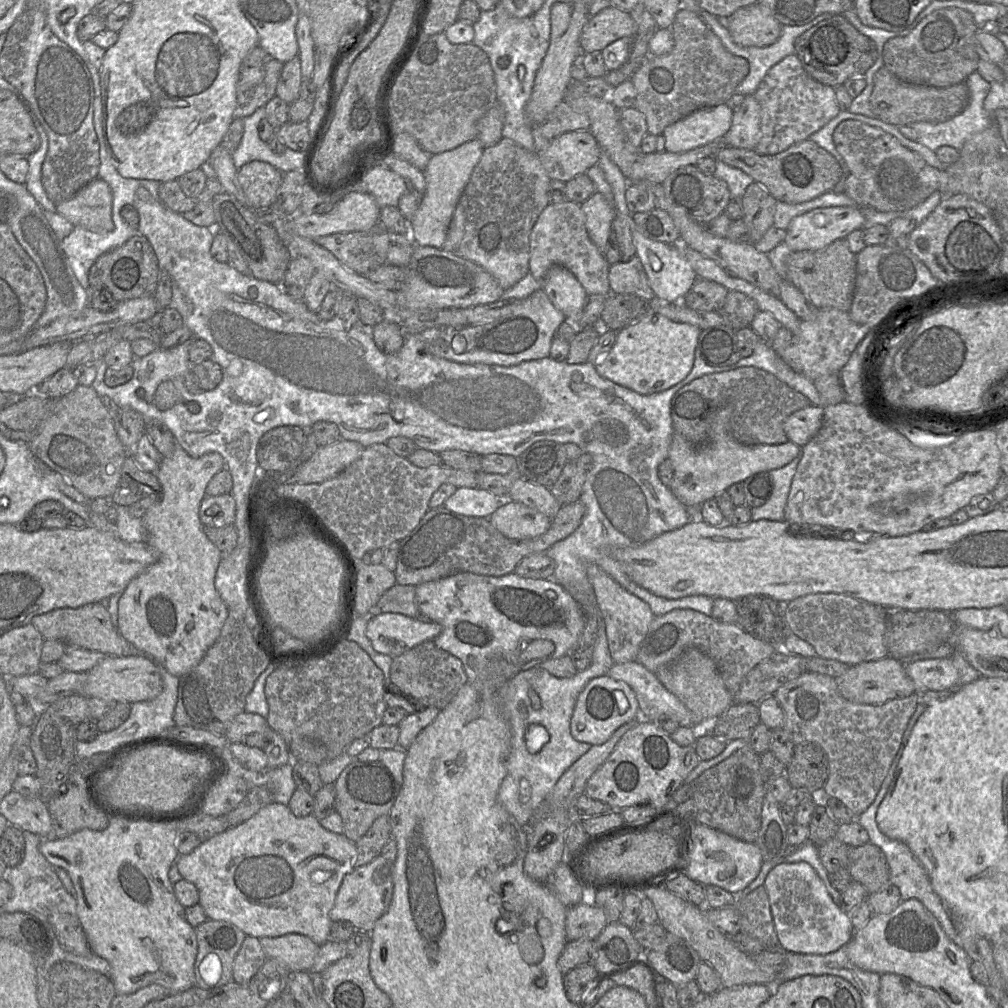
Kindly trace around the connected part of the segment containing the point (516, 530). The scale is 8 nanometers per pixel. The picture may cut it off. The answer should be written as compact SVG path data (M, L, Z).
M515 501L500 506L489 516L489 520L505 537L515 540L543 534L552 521L540 511Z

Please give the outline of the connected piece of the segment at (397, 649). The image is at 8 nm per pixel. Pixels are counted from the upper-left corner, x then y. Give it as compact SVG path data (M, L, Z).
M382 613L367 623L366 636L373 648L395 658L411 648L435 639L441 632L436 622L423 622L399 613Z

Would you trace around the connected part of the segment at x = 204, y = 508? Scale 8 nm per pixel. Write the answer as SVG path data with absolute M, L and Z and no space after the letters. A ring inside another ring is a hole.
M231 494L205 496L200 504L199 518L204 526L223 527L234 524L236 503Z

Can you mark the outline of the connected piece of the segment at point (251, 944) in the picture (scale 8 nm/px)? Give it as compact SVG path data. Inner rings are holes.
M246 936L233 965L233 981L239 984L250 981L267 960L259 938Z

